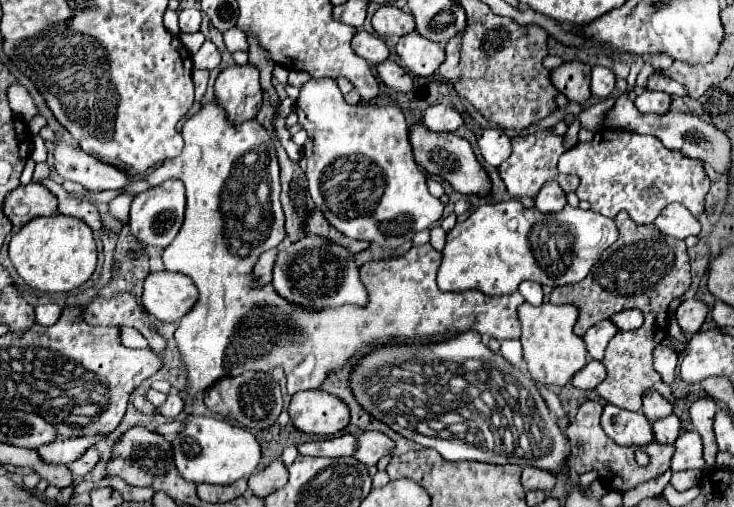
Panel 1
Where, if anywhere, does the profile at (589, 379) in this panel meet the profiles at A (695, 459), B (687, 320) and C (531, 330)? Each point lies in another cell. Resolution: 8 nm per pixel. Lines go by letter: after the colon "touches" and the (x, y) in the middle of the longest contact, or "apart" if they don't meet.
A: apart
B: apart
C: touches (580, 369)

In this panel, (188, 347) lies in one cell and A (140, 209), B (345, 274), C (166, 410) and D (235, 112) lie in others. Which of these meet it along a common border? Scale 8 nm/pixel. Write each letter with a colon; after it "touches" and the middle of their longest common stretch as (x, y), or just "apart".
A: touches (184, 198)
B: touches (325, 307)
C: touches (181, 398)
D: touches (225, 115)

